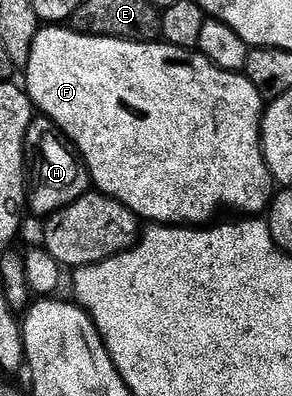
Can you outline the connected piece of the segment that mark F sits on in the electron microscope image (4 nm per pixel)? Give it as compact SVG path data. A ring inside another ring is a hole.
M44 25L34 37L30 61L23 75L28 82L26 94L32 100L33 108L43 118L52 121L57 131L83 159L91 186L97 192L116 198L141 220L152 219L148 221L156 225L208 225L217 218L215 215L219 211L240 211L236 213L244 217L256 217L267 212L274 194L274 180L260 144L260 126L264 120L266 100L258 93L258 89L254 89L254 85L250 85L243 73L219 68L196 49L187 51L181 47L171 47L163 41L135 43L125 39L84 35L64 25Z

